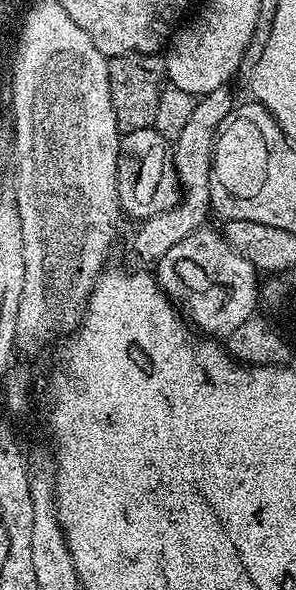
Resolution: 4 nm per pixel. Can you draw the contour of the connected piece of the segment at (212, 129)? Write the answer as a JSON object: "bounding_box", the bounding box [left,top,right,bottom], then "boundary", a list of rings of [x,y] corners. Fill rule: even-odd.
{"bounding_box":[137,87,235,262],"boundary":[[[223,87],[200,97],[195,110],[191,110],[191,119],[183,125],[183,130],[179,130],[171,151],[173,165],[181,183],[181,200],[171,210],[149,217],[138,227],[141,229],[137,232],[137,252],[143,259],[150,262],[160,260],[163,254],[167,254],[167,250],[171,250],[171,246],[175,246],[175,242],[183,242],[187,234],[196,232],[208,221],[205,219],[211,216],[209,175],[213,161],[213,143],[223,118],[227,118],[227,114],[231,114],[235,107],[235,99],[233,100],[229,91],[228,87]]]}

